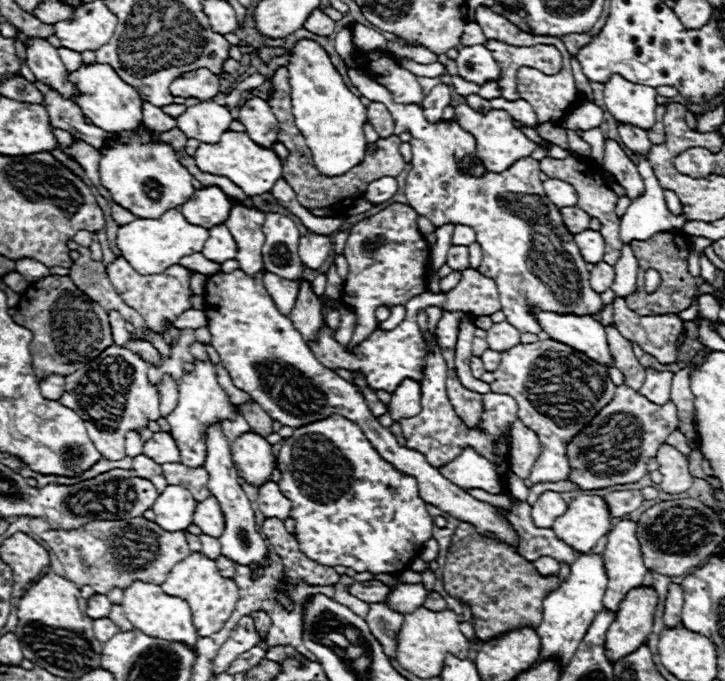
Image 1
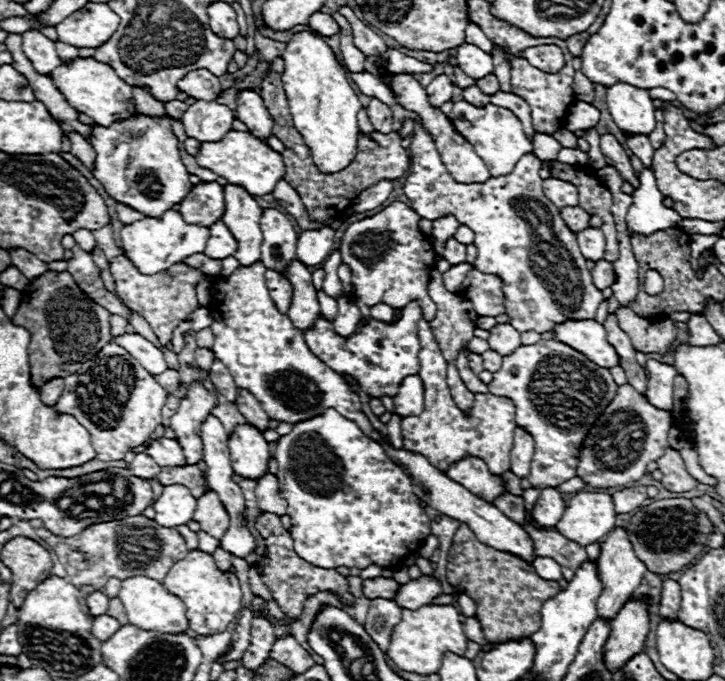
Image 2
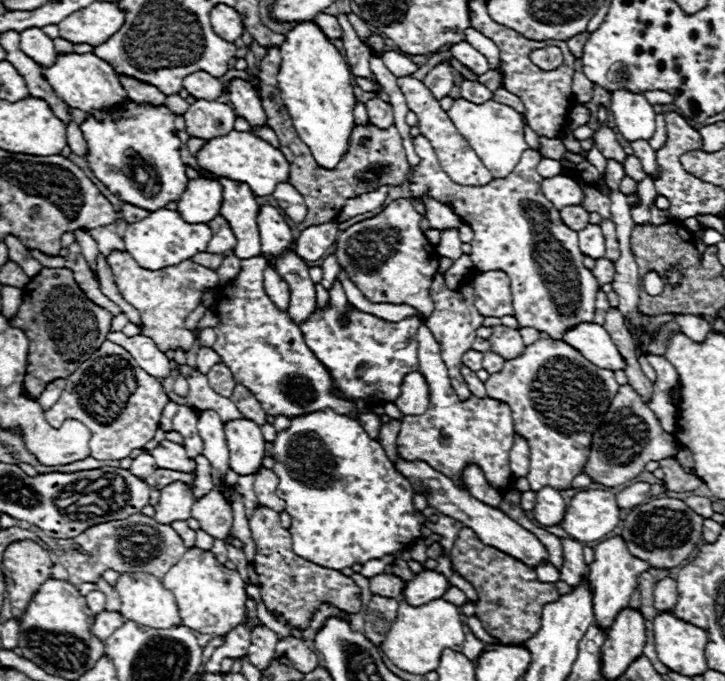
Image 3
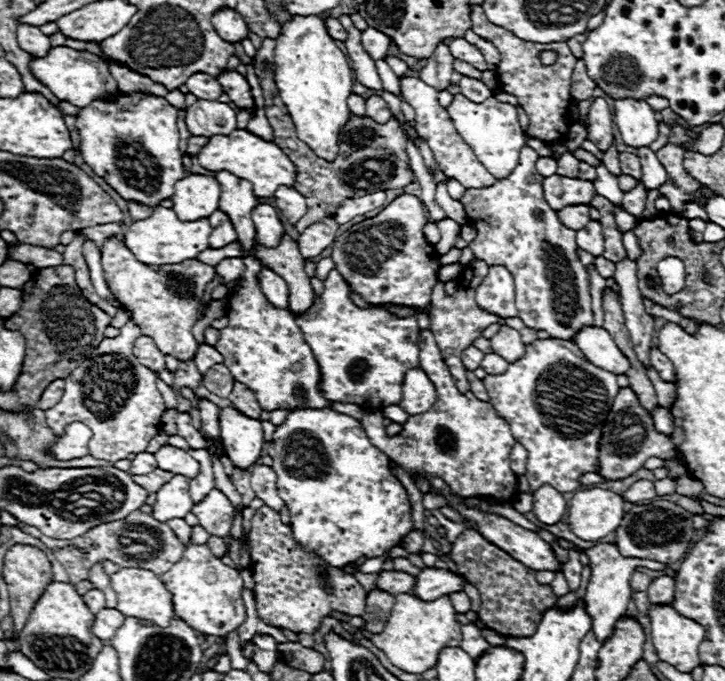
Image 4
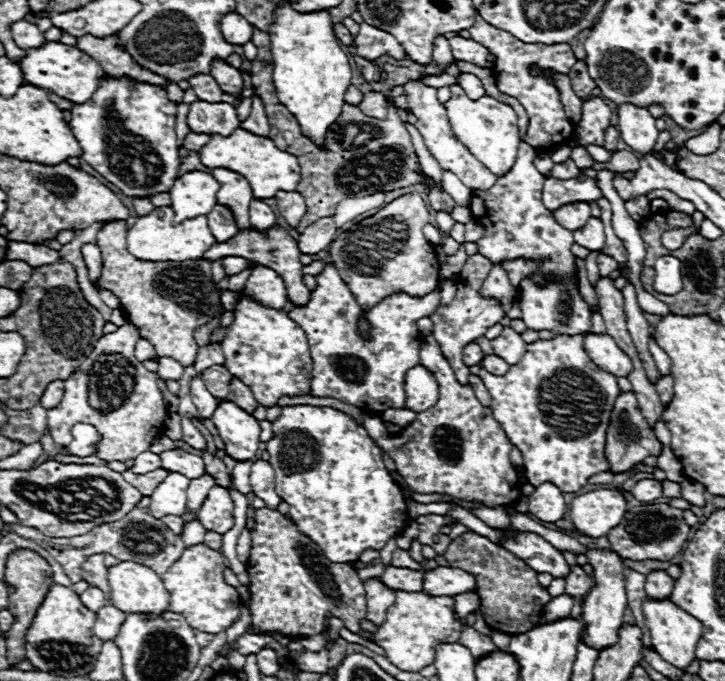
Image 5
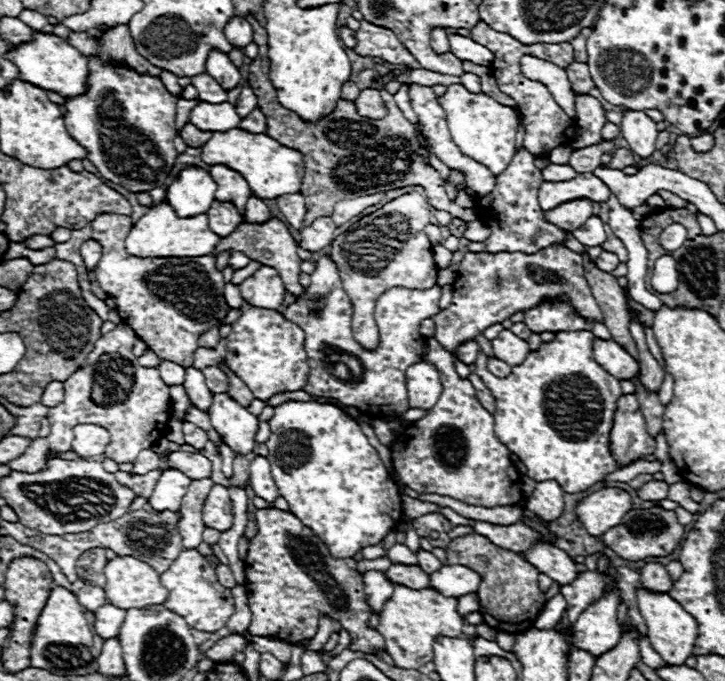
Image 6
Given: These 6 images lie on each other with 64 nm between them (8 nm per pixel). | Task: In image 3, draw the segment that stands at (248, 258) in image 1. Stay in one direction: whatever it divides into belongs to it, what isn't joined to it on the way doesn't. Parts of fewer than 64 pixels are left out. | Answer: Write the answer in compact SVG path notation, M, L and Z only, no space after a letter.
M220 176L218 180L222 184L220 214L226 216L238 240L234 254L240 260L258 256L260 254L260 232L256 226L256 214L260 206L256 204L254 192L250 190L246 182L242 184L242 182L224 178L224 176Z

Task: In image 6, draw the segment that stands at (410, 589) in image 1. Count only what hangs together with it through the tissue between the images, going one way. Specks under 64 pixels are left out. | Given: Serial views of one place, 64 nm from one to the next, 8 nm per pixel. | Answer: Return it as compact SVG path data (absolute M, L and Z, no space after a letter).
M454 564L454 566L442 566L438 572L430 574L430 588L438 588L438 592L446 596L460 598L464 594L476 592L480 586L480 574L474 572L468 566Z

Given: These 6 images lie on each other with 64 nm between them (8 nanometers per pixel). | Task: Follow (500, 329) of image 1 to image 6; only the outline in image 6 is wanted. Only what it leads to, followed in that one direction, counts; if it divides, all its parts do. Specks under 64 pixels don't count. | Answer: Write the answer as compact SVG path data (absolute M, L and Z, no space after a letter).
M502 330L498 334L498 338L492 340L492 348L494 348L494 356L498 360L506 360L506 364L510 364L512 368L522 364L526 360L526 356L532 352L528 342L518 338L510 330Z

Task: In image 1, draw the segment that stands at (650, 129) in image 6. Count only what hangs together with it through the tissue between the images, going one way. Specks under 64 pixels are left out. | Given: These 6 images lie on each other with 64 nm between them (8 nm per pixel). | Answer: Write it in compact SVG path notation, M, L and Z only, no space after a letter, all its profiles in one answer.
M614 74L612 80L604 84L604 102L616 122L634 124L642 130L650 130L654 126L656 90L652 86L632 84Z

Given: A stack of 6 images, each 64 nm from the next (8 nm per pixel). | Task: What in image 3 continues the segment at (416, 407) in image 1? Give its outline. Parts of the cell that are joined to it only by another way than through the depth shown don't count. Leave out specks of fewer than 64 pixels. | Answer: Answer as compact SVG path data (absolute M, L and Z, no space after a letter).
M410 372L408 376L404 376L402 394L396 400L398 410L404 416L416 416L424 414L428 404L430 404L430 388L426 378L420 372Z

